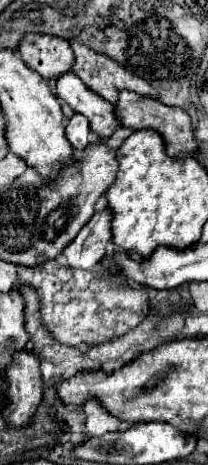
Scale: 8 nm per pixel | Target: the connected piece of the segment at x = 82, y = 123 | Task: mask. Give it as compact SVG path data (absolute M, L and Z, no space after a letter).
M74 114L66 126L66 138L70 140L70 144L76 150L84 150L88 146L88 134L90 134L88 120L82 114Z

